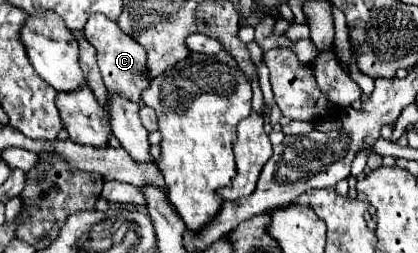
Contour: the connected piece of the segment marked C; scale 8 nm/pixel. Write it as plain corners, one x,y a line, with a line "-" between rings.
107,16
89,18
89,24
85,24
85,38
97,48
97,62
103,74
103,82
107,86
107,102
117,94
135,104
141,104
141,92
151,86
147,50

